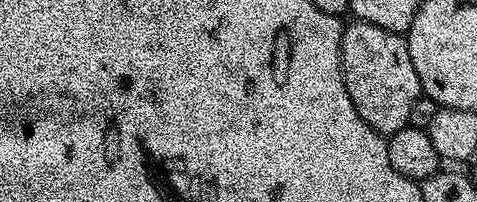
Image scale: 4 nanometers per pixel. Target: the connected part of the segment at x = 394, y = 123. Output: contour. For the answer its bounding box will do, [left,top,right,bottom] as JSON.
[340,22,422,134]

